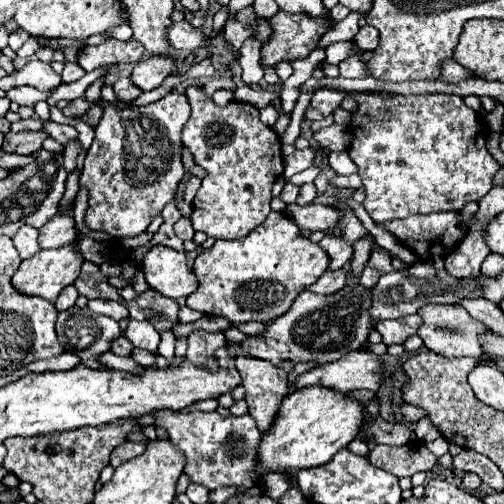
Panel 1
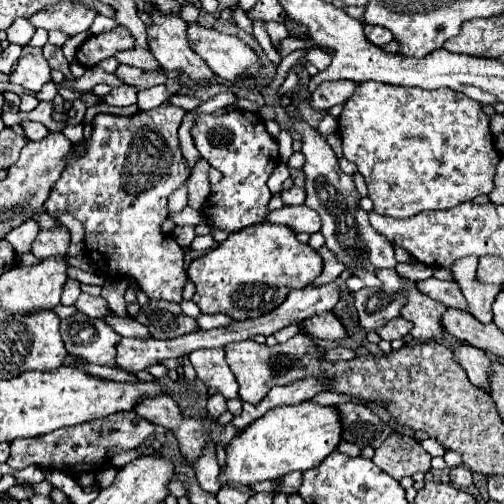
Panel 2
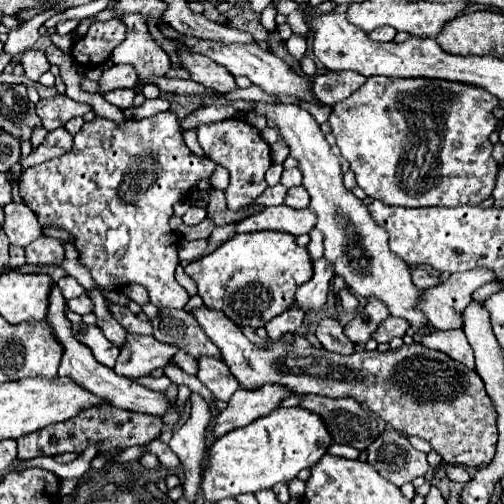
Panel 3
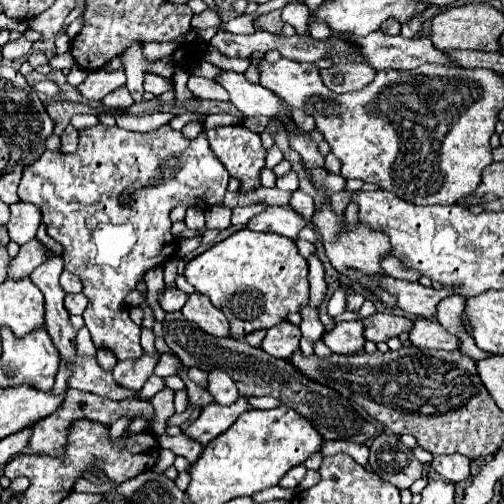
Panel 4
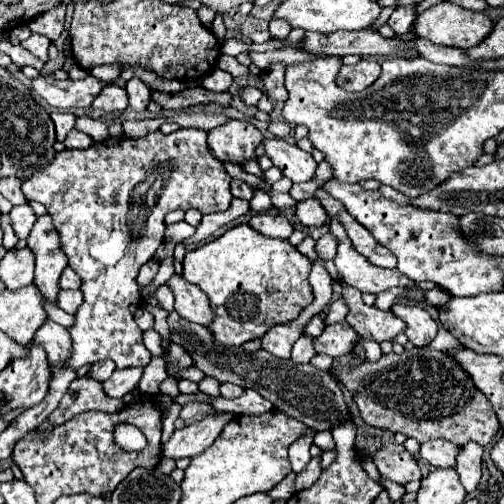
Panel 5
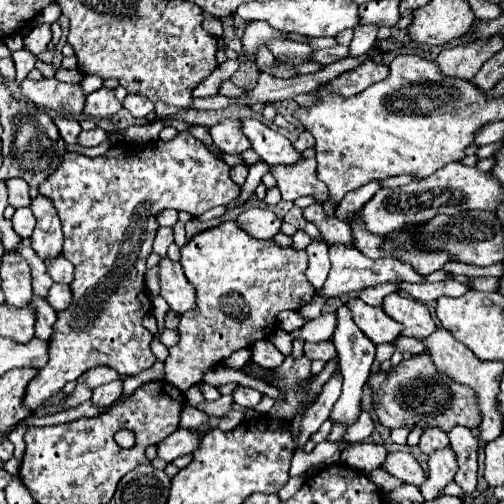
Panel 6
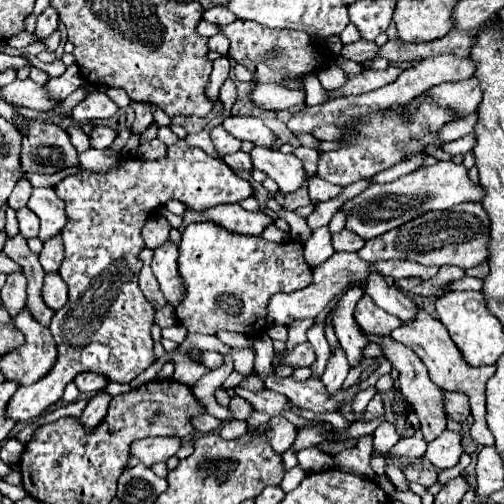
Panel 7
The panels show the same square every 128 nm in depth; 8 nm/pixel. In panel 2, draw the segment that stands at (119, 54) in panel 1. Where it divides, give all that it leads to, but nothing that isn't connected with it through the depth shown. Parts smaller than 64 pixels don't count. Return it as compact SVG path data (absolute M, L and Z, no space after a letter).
M118 26L108 32L92 34L76 52L76 60L82 66L96 66L104 58L114 56L120 50L130 50L134 48L135 40L129 30L123 26Z

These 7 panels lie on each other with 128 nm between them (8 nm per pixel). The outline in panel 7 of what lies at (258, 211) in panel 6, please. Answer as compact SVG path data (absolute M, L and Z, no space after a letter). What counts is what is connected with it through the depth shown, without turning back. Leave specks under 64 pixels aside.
M220 204L216 208L204 210L206 218L234 234L260 236L262 230L272 222L272 218L264 212L248 212L240 204Z

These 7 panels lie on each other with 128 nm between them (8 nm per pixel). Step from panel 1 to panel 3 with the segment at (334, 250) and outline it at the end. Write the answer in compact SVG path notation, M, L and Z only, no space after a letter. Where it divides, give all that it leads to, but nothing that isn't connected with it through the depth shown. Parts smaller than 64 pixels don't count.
M324 258L314 262L314 276L296 292L296 304L300 304L302 312L316 312L326 304L326 294L332 276L334 270Z

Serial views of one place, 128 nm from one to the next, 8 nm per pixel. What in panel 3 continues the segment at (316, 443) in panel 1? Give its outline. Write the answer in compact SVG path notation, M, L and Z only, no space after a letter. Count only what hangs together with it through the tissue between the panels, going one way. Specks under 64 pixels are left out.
M276 408L272 414L260 416L252 424L214 440L202 472L202 496L208 502L218 502L292 480L300 470L312 468L326 454L330 442L330 434L318 414L304 408Z

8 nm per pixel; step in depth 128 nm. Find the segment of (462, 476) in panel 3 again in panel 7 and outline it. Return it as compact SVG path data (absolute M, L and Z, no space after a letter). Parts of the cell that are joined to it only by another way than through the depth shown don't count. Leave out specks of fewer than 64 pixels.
M368 336L370 342L378 344L382 348L382 356L402 374L400 378L400 392L404 394L404 398L408 400L408 404L412 406L412 410L418 414L420 418L420 428L424 432L426 442L438 438L444 428L446 428L446 412L444 412L444 390L436 384L432 384L432 378L428 376L428 370L424 368L424 364L420 364L420 358L404 344L400 344L398 340L394 340L392 336Z

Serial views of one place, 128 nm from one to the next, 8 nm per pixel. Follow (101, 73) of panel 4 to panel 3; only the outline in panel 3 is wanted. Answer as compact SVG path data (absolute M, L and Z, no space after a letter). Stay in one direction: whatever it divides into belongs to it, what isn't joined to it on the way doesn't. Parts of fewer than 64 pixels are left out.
M120 64L104 70L98 80L100 94L106 94L116 88L134 88L134 84L136 84L136 70L128 64Z

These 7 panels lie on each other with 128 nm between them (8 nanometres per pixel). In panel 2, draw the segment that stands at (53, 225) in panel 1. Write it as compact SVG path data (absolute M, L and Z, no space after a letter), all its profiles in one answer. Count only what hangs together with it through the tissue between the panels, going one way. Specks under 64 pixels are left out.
M60 226L58 230L40 230L36 240L32 242L32 254L38 258L64 256L70 246L70 232Z

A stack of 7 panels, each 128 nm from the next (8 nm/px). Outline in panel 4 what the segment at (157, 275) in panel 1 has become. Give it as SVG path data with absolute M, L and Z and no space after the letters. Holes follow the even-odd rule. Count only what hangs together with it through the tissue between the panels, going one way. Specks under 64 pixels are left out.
M210 114L204 118L202 132L194 140L182 136L182 132L174 132L170 126L138 134L118 126L106 128L100 124L96 128L80 130L80 146L74 154L46 150L36 164L24 168L18 196L22 202L40 206L48 234L64 248L64 268L76 274L84 284L82 292L88 298L88 308L82 316L94 346L114 352L118 360L138 360L144 354L140 326L130 320L126 296L150 268L162 266L176 254L176 240L170 234L170 210L176 206L198 206L206 210L224 202L230 174L210 150L206 132L208 128L236 122L238 118L230 114ZM177 286L167 287L164 294L160 296L160 306L166 312L181 310L186 302L186 294L180 292Z

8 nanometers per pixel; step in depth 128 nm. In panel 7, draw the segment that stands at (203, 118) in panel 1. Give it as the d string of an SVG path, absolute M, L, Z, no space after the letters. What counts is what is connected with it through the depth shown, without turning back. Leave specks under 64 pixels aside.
M216 126L210 134L216 150L220 156L226 156L226 154L234 154L236 150L240 150L240 140L236 140L234 136L228 136L228 132L222 128L222 126Z

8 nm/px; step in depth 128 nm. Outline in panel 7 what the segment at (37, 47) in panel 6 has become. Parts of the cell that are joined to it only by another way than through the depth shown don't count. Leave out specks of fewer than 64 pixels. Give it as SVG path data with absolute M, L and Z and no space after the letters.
M48 6L40 16L36 16L38 38L46 38L48 34L52 34L58 28L58 20L60 20L60 16L56 14L56 8L52 8L52 6Z

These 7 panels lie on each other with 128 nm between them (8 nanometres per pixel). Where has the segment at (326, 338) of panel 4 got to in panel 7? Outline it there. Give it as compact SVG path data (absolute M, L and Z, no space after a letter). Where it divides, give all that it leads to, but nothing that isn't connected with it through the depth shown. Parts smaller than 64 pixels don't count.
M308 342L298 344L294 350L286 352L280 360L280 366L308 366L314 362L314 352Z

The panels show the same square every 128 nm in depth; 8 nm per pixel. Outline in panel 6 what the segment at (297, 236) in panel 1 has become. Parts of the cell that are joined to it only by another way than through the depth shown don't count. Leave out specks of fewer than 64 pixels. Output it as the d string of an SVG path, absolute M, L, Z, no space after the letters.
M222 222L214 228L198 232L180 248L180 252L184 274L196 288L196 308L180 316L180 342L170 350L166 360L166 382L186 392L192 384L202 382L202 376L232 352L268 338L276 330L276 314L282 310L298 310L300 300L308 300L314 286L304 274L308 266L306 250L296 250L292 246L280 248L274 244L274 240L256 240L234 222Z

